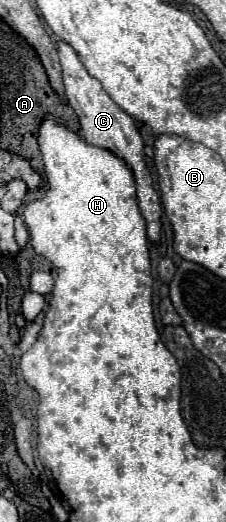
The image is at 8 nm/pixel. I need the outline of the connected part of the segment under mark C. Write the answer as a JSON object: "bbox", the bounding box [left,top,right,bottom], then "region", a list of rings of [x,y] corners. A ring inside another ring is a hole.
{"bbox":[57,41,163,247],"region":[[[59,41],[57,45],[59,49],[59,59],[61,59],[61,67],[63,67],[63,83],[65,83],[65,95],[69,105],[75,109],[81,129],[83,129],[83,137],[89,145],[101,147],[111,151],[115,157],[119,157],[121,161],[125,161],[125,165],[131,169],[133,179],[135,179],[135,187],[137,187],[137,201],[139,201],[139,209],[143,219],[147,221],[147,237],[149,241],[159,247],[161,245],[161,215],[163,215],[163,205],[161,199],[153,187],[153,179],[151,173],[147,169],[147,161],[145,161],[145,153],[143,153],[143,139],[135,127],[135,119],[129,117],[101,87],[101,83],[97,79],[93,79],[87,69],[83,67],[83,63],[79,61],[77,53],[73,51],[71,45],[67,45],[65,41]]]}

